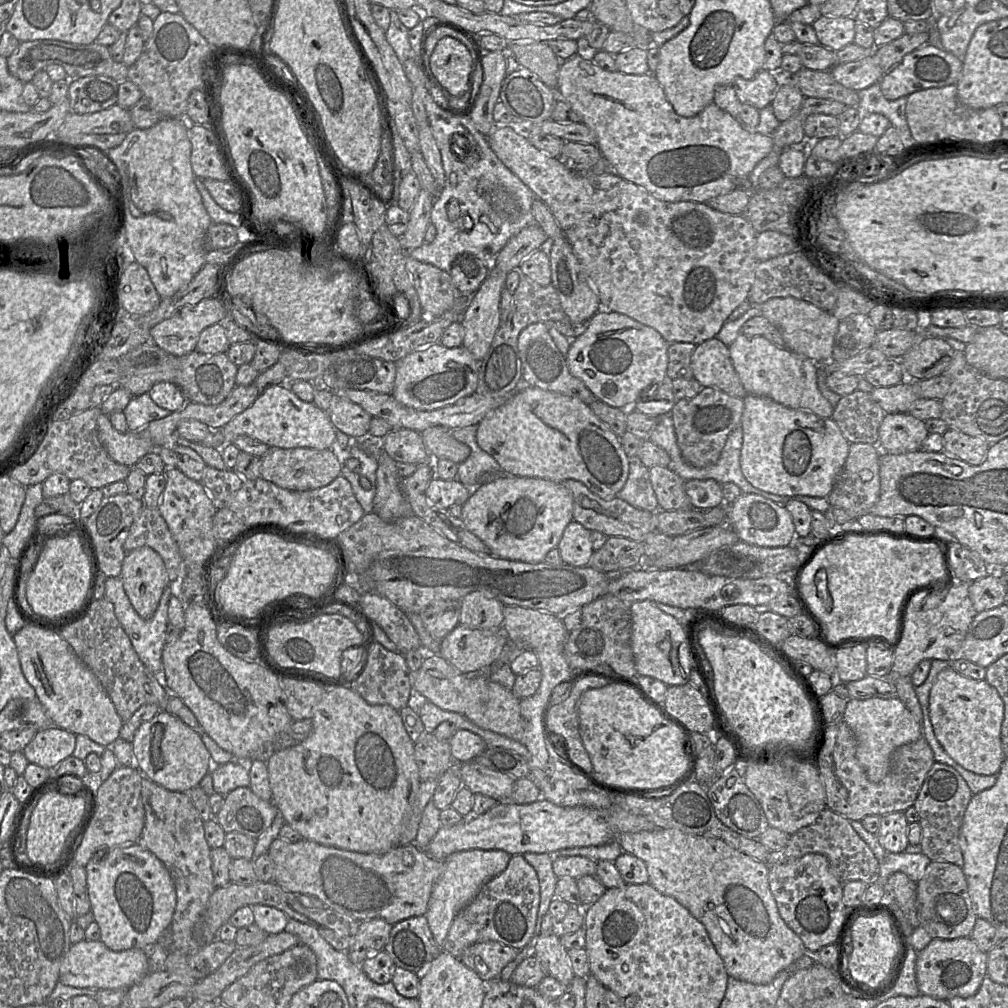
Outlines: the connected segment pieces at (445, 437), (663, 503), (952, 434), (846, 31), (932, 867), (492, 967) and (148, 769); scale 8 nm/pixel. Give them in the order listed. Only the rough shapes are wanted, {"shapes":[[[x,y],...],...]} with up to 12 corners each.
{"shapes":[[[442,426],[421,432],[434,460],[464,462],[470,448]],[[668,467],[649,468],[659,510],[694,508],[685,480]],[[956,429],[943,433],[944,452],[980,465],[990,444]],[[820,16],[818,44],[837,52],[854,43],[854,16]],[[931,861],[916,883],[932,939],[969,937],[977,915],[962,868]],[[497,941],[466,948],[459,960],[491,982],[518,951]],[[159,713],[132,741],[135,767],[174,792],[199,786],[212,757],[200,735]]]}

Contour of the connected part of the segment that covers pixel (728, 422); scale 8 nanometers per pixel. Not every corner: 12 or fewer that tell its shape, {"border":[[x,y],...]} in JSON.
{"border":[[703,387],[670,415],[683,460],[716,463],[743,399]]}

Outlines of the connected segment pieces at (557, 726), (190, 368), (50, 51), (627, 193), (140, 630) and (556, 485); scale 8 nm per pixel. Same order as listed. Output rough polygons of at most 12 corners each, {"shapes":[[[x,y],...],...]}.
{"shapes":[[[581,679],[550,706],[547,726],[560,736],[570,758],[587,771],[592,762],[580,735]],[[149,341],[117,359],[133,397],[169,382],[217,405],[236,387],[226,353],[178,357]],[[59,40],[21,42],[7,57],[23,83],[51,64],[70,80],[128,79],[109,47]],[[515,125],[487,138],[553,213],[601,310],[668,344],[748,299],[758,233]],[[120,577],[105,581],[105,598],[141,662],[162,674],[168,635],[166,586],[150,619],[133,608]],[[503,475],[462,506],[507,560],[540,563],[573,520],[561,482]]]}

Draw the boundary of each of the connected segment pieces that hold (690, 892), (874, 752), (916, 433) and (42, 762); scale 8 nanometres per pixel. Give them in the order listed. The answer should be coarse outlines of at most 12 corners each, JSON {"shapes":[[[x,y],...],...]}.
{"shapes":[[[676,828],[622,833],[704,925],[727,974],[768,984],[807,951],[769,866]],[[899,698],[850,699],[842,718],[879,783],[898,747],[923,737]],[[887,413],[879,427],[884,453],[916,451],[929,432],[909,413]],[[37,731],[23,753],[29,763],[55,769],[73,754],[74,733]]]}

